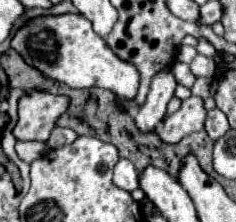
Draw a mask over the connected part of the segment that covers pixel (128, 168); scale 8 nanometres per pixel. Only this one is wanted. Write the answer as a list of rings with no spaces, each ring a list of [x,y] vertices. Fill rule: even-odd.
[[[120,159],[114,167],[114,185],[126,191],[138,189],[138,171],[128,159]]]

